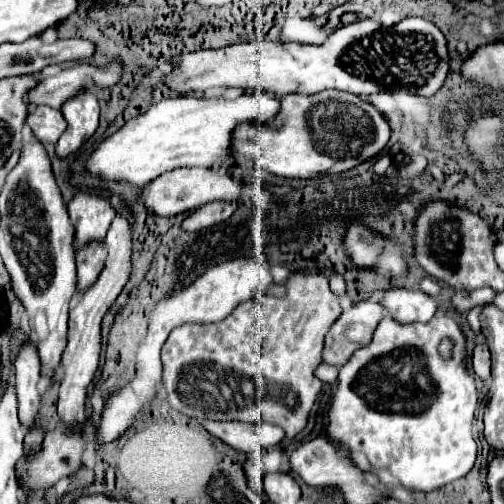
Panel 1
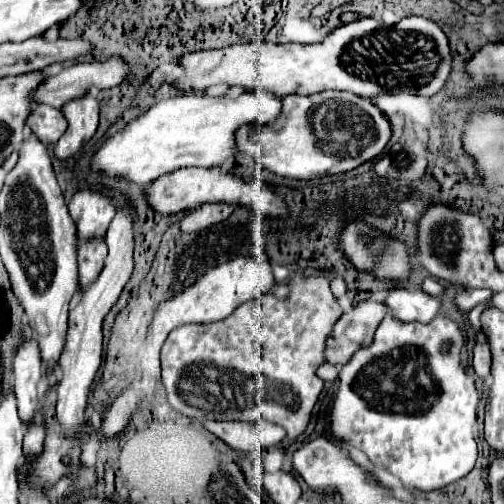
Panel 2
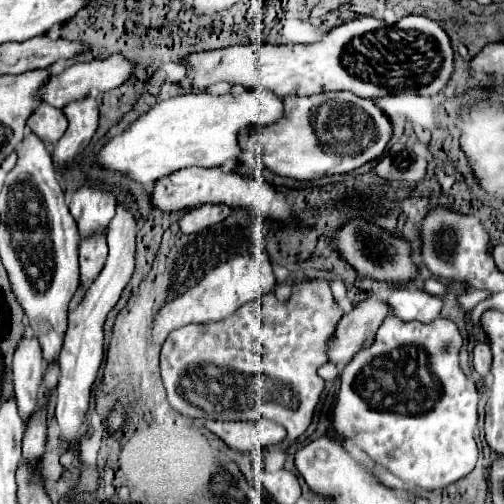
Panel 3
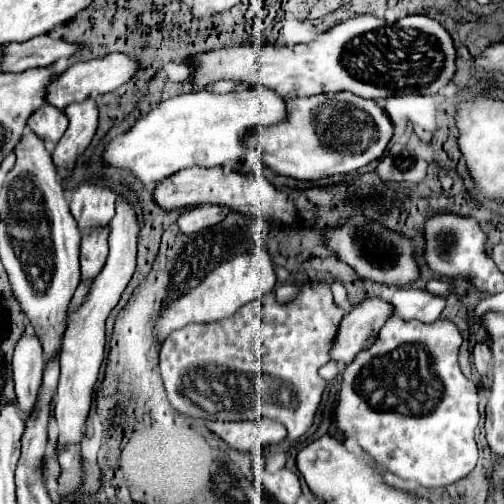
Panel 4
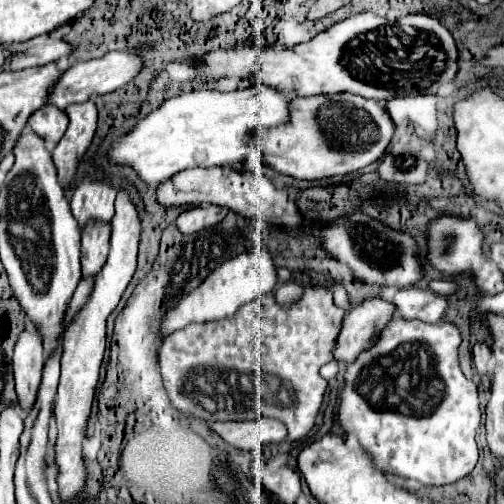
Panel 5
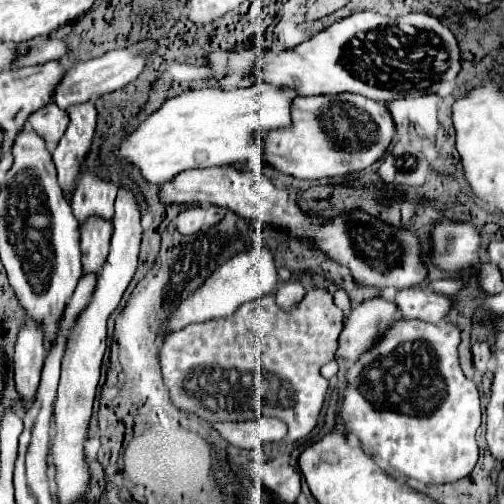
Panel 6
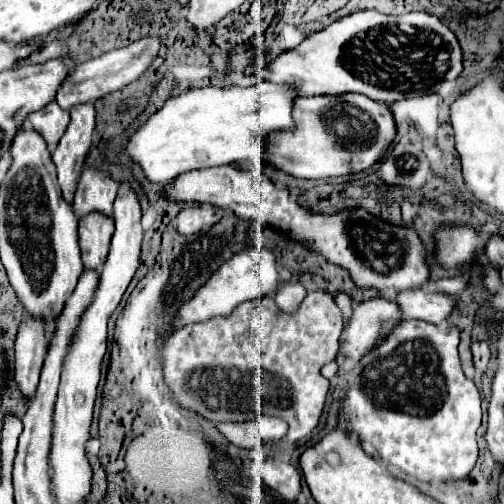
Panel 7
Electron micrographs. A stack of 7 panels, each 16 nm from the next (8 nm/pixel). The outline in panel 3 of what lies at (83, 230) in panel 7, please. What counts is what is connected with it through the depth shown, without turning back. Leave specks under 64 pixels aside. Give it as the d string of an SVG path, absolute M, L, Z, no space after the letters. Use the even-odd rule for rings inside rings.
M106 234L92 236L84 242L80 242L78 264L80 264L80 284L82 286L90 286L90 282L96 280L98 272L104 268L106 256L108 256Z

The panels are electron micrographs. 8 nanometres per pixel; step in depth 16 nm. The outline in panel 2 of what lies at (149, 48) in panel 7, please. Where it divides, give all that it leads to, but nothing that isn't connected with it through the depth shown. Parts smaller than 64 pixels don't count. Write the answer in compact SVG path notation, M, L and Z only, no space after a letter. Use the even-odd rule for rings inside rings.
M110 58L104 64L98 64L98 62L76 64L72 68L64 68L57 74L51 73L51 76L48 78L44 72L43 82L36 88L36 92L32 92L32 102L34 104L48 104L52 108L60 108L68 100L78 98L78 96L86 94L88 90L106 90L106 88L118 86L124 80L126 70L128 70L128 66L122 62L122 58Z

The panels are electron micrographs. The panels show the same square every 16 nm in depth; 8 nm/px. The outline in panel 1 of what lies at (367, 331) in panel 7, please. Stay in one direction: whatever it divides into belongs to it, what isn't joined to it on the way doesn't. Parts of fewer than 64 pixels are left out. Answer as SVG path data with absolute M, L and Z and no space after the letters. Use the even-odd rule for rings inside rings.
M370 300L346 308L324 340L324 362L332 366L346 364L358 348L370 342L366 330L374 332L382 316L384 308Z

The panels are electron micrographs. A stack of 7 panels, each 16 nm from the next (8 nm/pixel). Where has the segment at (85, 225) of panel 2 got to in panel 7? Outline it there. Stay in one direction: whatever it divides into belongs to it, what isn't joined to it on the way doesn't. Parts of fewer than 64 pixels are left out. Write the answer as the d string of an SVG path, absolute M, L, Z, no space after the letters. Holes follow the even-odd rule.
M86 168L78 180L78 188L74 194L72 210L78 220L84 216L98 212L104 216L112 216L112 204L116 198L116 182L108 176L104 176L98 170Z

